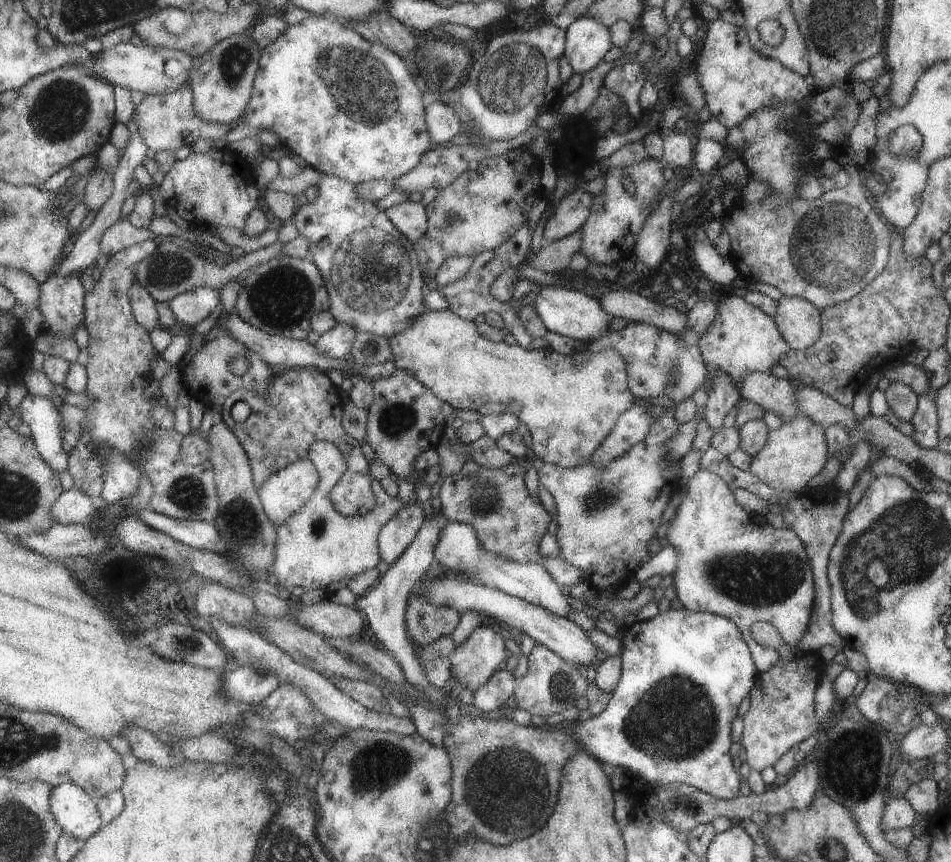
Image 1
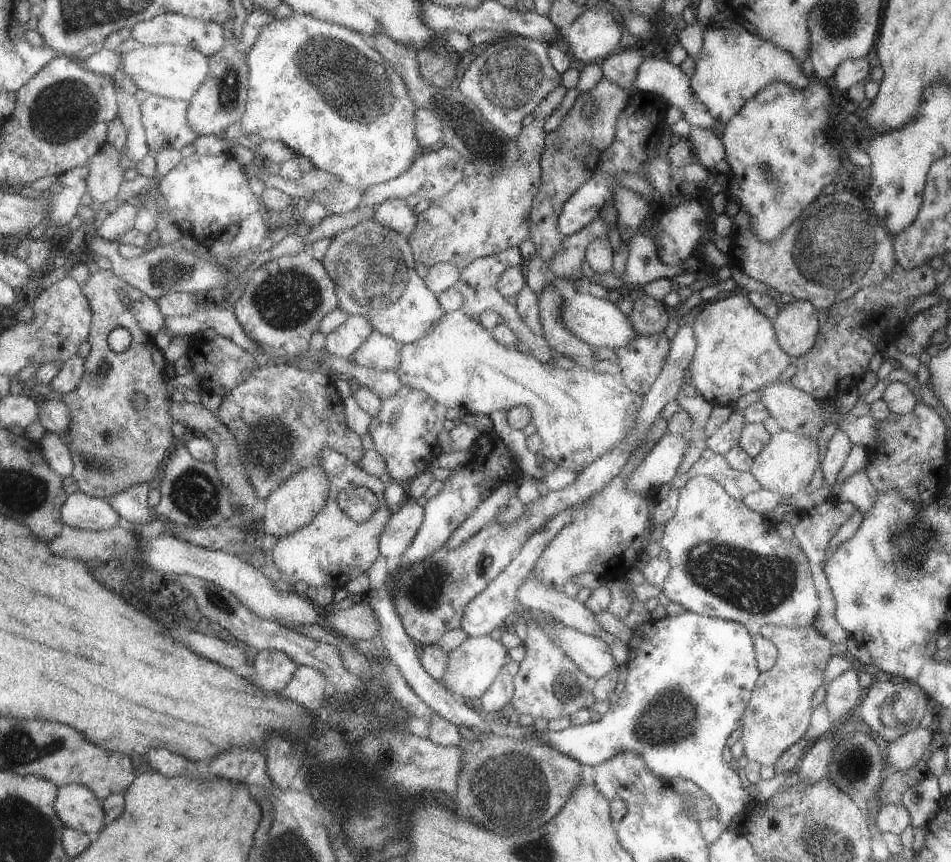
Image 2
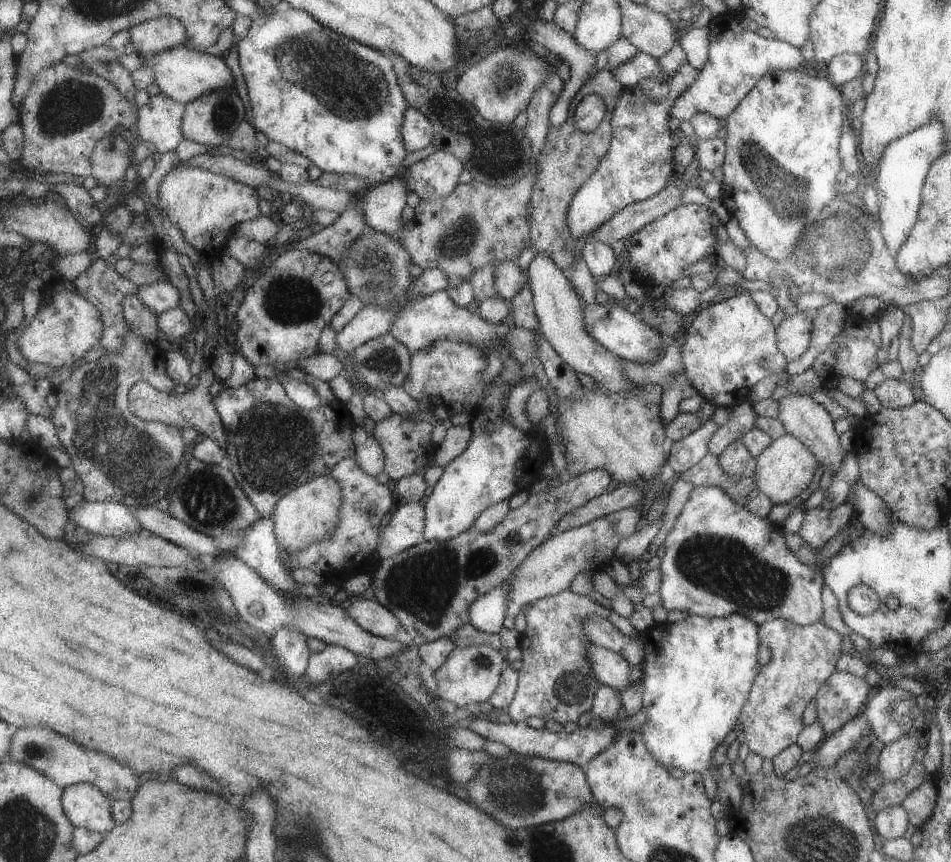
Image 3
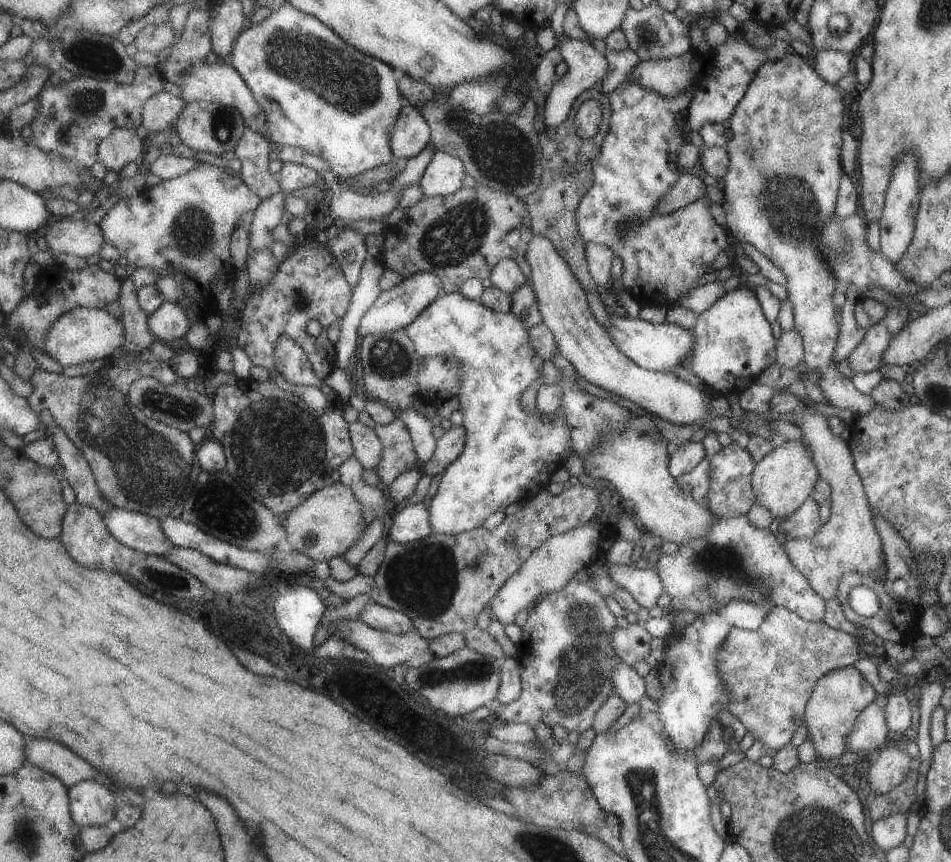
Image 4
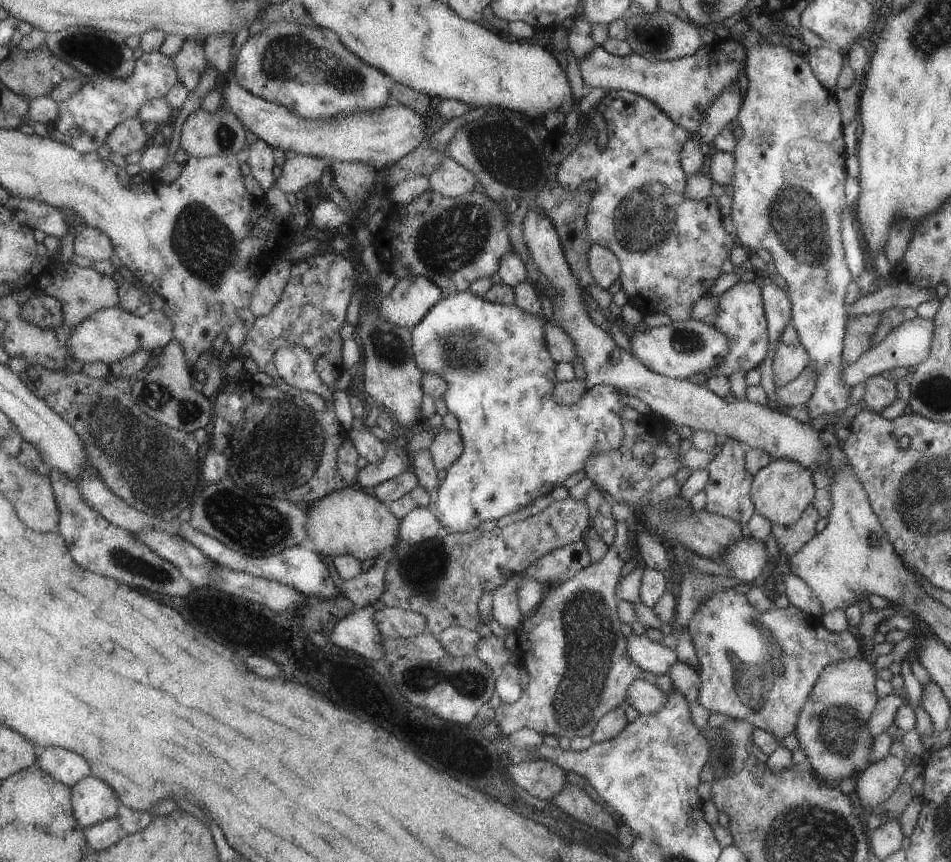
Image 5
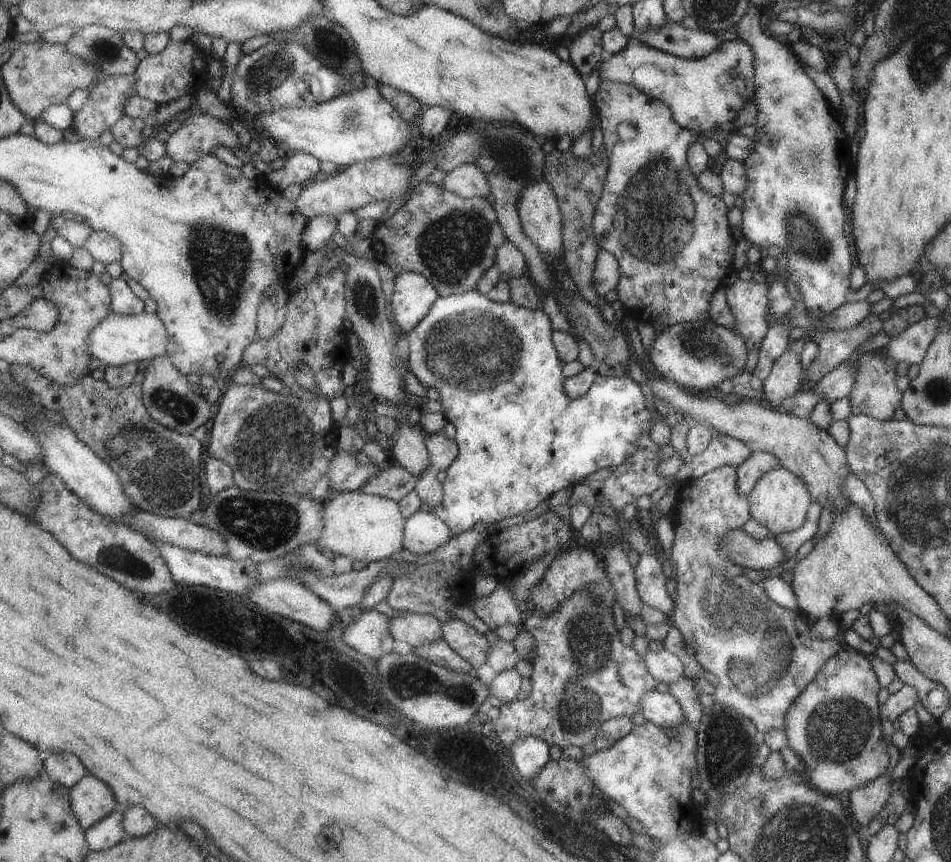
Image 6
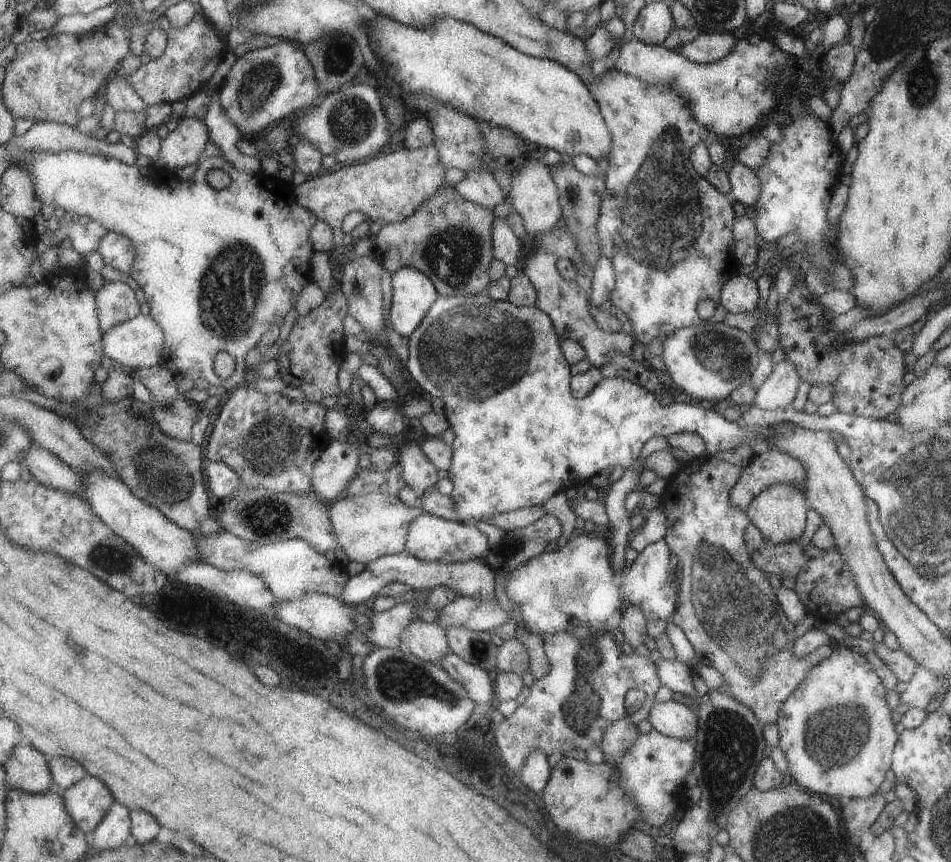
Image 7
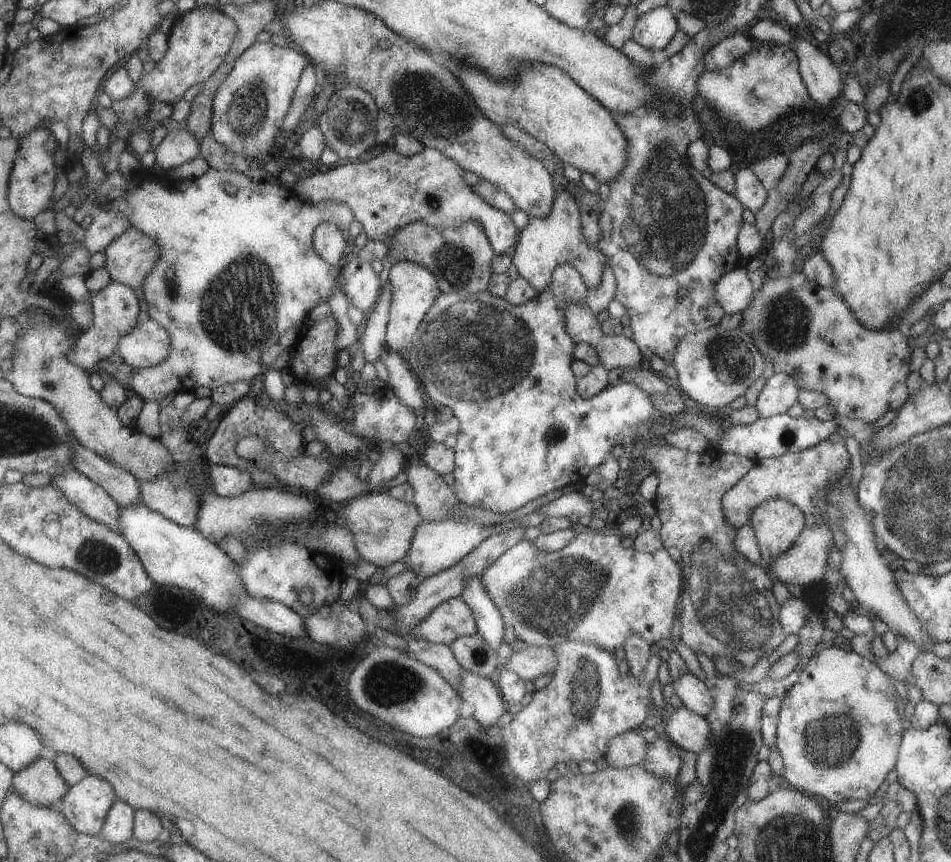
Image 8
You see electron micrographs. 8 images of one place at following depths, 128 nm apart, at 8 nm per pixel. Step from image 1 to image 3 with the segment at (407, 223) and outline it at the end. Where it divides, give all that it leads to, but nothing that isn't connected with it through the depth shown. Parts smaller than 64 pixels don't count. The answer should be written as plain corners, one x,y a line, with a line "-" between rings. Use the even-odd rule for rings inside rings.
405,170
400,177
369,188
363,195
365,216
362,222
376,231
391,233
405,226
403,210
408,205
409,188
405,184

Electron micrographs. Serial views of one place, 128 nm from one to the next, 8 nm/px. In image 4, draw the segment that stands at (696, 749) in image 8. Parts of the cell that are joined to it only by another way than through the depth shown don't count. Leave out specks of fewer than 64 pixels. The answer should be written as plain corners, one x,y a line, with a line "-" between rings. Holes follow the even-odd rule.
617,661
611,671
612,692
626,705
638,703
642,696
649,696
646,684
633,667

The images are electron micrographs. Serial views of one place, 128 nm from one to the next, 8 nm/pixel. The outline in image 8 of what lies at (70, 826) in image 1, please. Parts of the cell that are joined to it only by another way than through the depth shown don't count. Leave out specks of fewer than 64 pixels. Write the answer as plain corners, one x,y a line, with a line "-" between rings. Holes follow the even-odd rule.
86,776
80,783
74,784
69,789
59,807
67,820
77,829
77,832
99,836
104,827
106,816
117,801
117,794
115,794
115,788
111,786
111,782
107,782
99,776

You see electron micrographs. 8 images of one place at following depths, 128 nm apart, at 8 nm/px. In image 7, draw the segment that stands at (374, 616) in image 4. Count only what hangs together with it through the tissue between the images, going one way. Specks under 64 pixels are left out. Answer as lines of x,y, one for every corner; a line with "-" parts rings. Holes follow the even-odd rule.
417,619
403,633
403,640
409,652
430,663
439,663
452,652
446,630
435,621

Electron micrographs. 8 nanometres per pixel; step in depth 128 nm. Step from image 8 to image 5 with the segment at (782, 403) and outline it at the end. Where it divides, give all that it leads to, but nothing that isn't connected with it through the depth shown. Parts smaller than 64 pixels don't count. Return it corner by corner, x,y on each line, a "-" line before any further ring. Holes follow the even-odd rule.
778,343
776,349
771,358
771,372
774,386
783,386
799,376
809,360
805,350
798,343

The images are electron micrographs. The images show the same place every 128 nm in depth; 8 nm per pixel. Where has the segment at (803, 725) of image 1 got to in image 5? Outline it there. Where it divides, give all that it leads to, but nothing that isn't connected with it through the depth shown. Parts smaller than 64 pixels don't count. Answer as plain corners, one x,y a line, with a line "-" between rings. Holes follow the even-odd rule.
731,589
719,590
705,598
687,622
691,646
700,665
697,673
701,688
697,701
709,712
743,720
754,729
785,742
793,732
797,716
821,672
829,664
857,656
860,651
857,636
851,629
831,632
821,626
818,617
807,616
791,605
759,614
749,608
743,594

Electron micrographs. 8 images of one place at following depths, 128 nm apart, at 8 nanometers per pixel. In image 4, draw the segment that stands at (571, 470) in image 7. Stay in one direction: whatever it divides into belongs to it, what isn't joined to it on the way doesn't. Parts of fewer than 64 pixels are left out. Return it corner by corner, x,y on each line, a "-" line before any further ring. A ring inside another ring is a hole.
443,293
421,312
403,332
414,342
416,352
423,356
457,356
465,364
464,379
458,400
464,415
465,451
463,455
443,472
438,491
429,505
429,516
433,533
459,535
481,527
484,521
495,512
505,511
514,502
527,501
531,496
546,488
551,474
562,467
567,454
572,451
569,432
557,416
552,421
546,415
533,410
531,414
520,406
520,397
533,380
541,366
541,358
527,344
527,326
508,311
505,314
494,312
476,301
467,300
457,293

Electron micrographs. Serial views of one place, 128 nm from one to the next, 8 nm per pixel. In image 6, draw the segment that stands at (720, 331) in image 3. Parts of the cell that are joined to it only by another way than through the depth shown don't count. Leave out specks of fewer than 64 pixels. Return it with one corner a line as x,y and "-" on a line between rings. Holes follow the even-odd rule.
737,279
733,284
728,284
724,288
724,300
733,316
733,332
737,336
741,336
745,350
747,352
756,350
761,344
763,336
766,334
767,325
767,300
766,287
764,283
754,282
750,280

